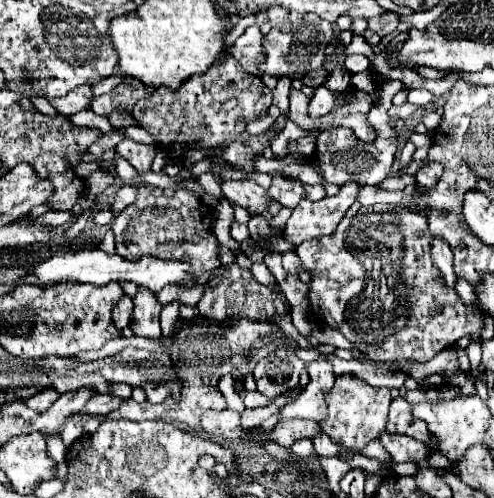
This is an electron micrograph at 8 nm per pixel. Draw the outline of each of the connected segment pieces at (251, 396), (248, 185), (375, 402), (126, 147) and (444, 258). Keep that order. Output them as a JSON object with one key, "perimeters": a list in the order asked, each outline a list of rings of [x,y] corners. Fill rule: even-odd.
{"perimeters":[[[[236,368],[232,370],[232,377],[235,382],[236,389],[239,392],[240,397],[244,400],[246,408],[255,409],[258,407],[265,407],[272,402],[272,399],[269,399],[259,393],[258,391],[248,391],[244,388],[243,384],[240,383],[241,375]]],[[[243,177],[243,179],[221,179],[221,191],[223,191],[223,195],[229,201],[243,205],[245,209],[253,211],[255,215],[263,213],[267,203],[271,201],[269,195],[267,195],[267,189],[259,187],[249,177]]],[[[351,373],[338,376],[333,389],[327,393],[327,419],[321,421],[321,429],[335,441],[359,451],[369,441],[379,437],[387,423],[391,395],[387,389],[373,389]]],[[[123,139],[117,145],[117,155],[125,157],[137,171],[149,171],[155,157],[155,145],[143,145],[133,139]]],[[[433,237],[431,239],[431,257],[433,257],[433,263],[437,265],[437,269],[443,273],[445,283],[449,287],[453,287],[455,281],[457,281],[457,277],[455,277],[455,271],[453,271],[451,249],[449,249],[447,241],[443,241],[441,237]]]]}

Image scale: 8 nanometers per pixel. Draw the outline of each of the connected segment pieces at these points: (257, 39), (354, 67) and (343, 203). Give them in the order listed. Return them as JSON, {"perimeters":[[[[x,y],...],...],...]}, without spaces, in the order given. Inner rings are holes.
{"perimeters":[[[[257,25],[245,29],[245,33],[235,41],[233,49],[231,49],[231,55],[237,57],[237,61],[243,65],[243,69],[247,69],[247,73],[251,75],[259,75],[263,77],[263,73],[257,69],[259,63],[265,61],[265,53],[263,53],[263,35],[259,31]]],[[[354,54],[347,56],[345,59],[345,67],[350,73],[356,74],[369,69],[370,62],[368,58],[363,55]]],[[[343,185],[335,197],[325,197],[321,201],[299,201],[293,209],[293,215],[287,221],[281,237],[293,245],[303,243],[305,239],[317,239],[335,233],[345,211],[357,199],[361,185]]]]}

